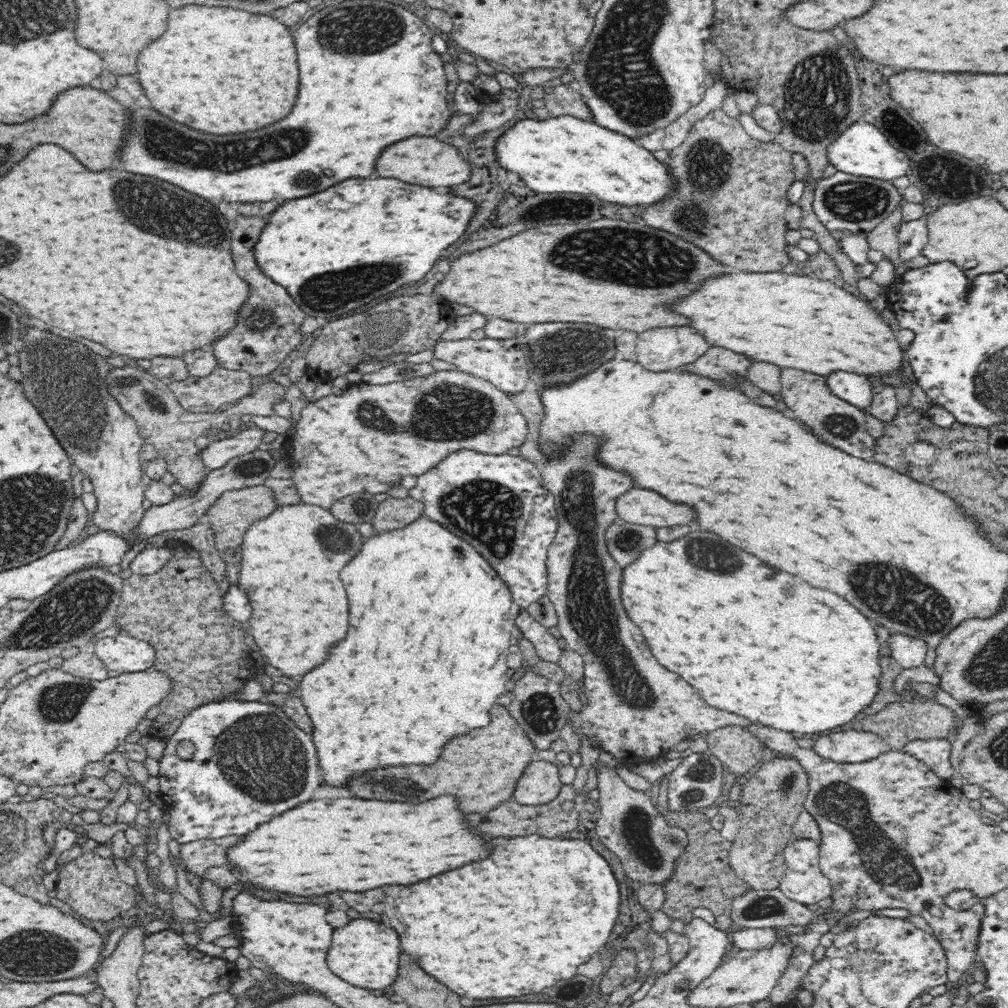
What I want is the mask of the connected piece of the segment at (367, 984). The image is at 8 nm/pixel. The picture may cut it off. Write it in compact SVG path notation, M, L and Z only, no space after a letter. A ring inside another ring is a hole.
M366 918L352 919L334 930L331 944L327 952L327 965L342 980L370 990L388 990L396 980L400 954L398 934L382 922Z

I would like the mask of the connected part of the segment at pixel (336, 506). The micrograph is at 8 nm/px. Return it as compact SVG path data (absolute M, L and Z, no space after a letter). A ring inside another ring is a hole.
M356 493L345 496L332 504L331 513L342 522L371 522L379 502L367 493Z

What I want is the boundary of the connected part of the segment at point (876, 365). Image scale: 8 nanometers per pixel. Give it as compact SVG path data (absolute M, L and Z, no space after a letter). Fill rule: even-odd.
M733 270L730 274L708 278L696 292L680 298L674 312L686 316L691 327L698 330L712 346L722 346L740 356L746 354L754 361L772 362L781 368L798 369L826 376L836 370L856 374L894 374L900 368L909 372L905 346L896 340L898 332L891 330L878 311L872 309L863 297L854 296L828 280L782 272L745 272Z

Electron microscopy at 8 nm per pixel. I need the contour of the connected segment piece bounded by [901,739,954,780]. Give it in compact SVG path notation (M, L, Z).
M947 739L912 740L901 749L926 764L940 779L951 780L954 769L950 764L952 743Z

